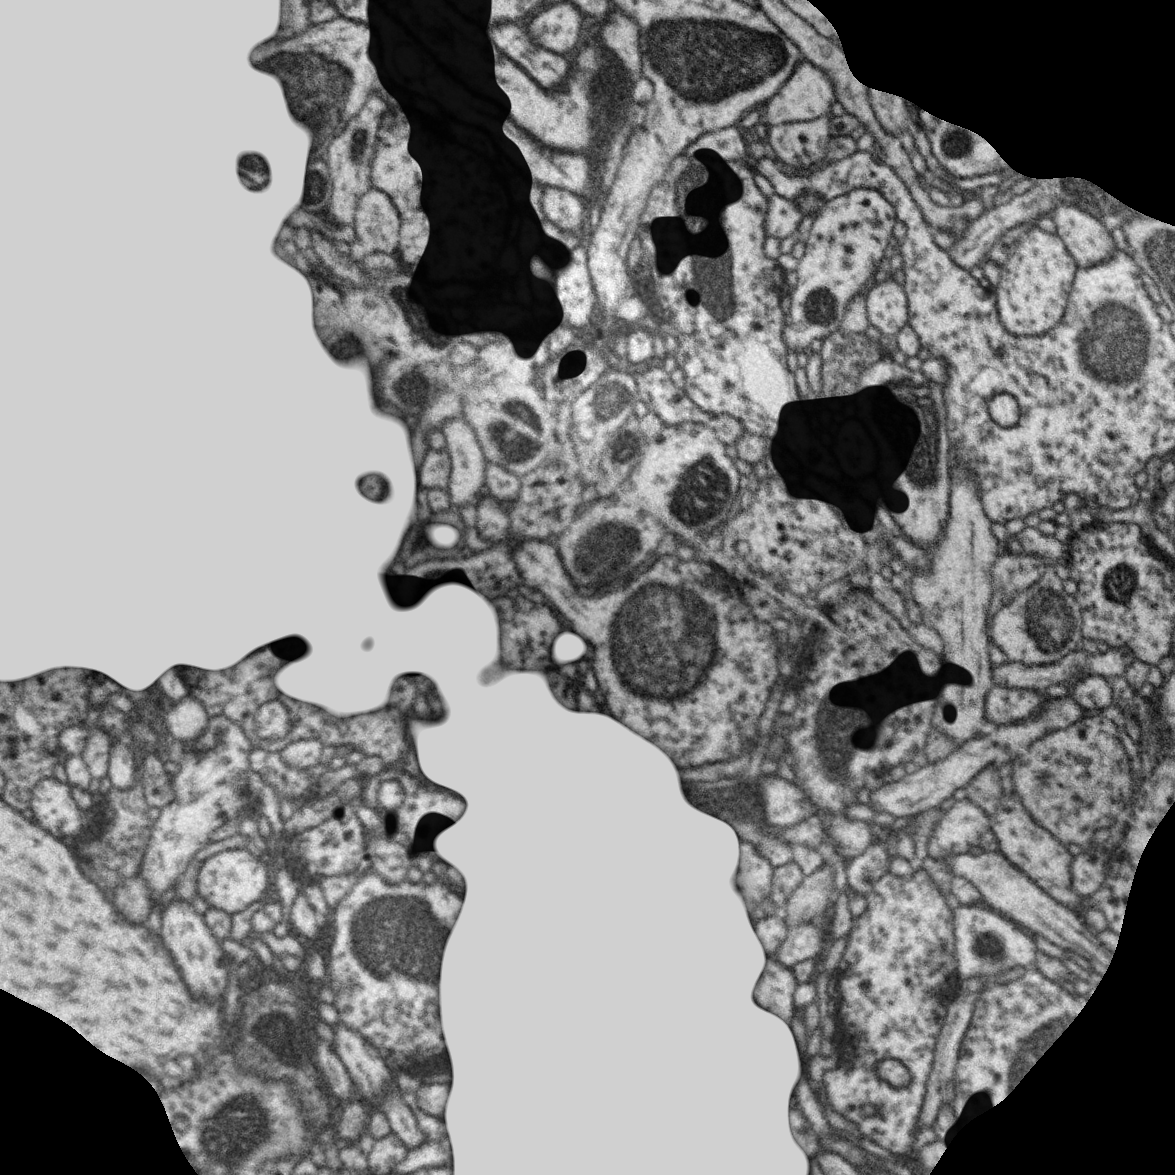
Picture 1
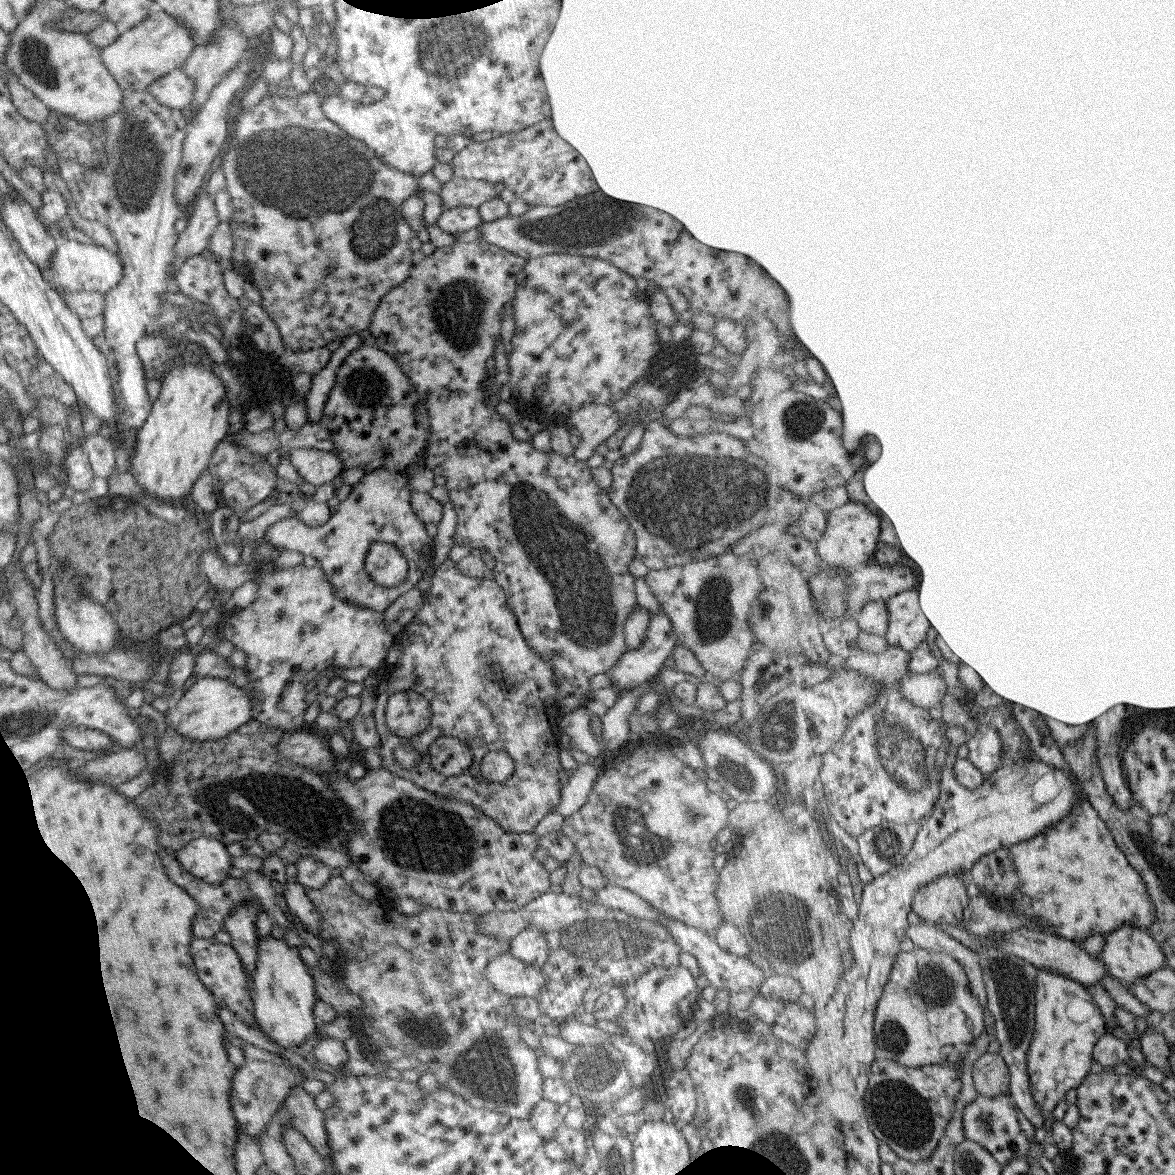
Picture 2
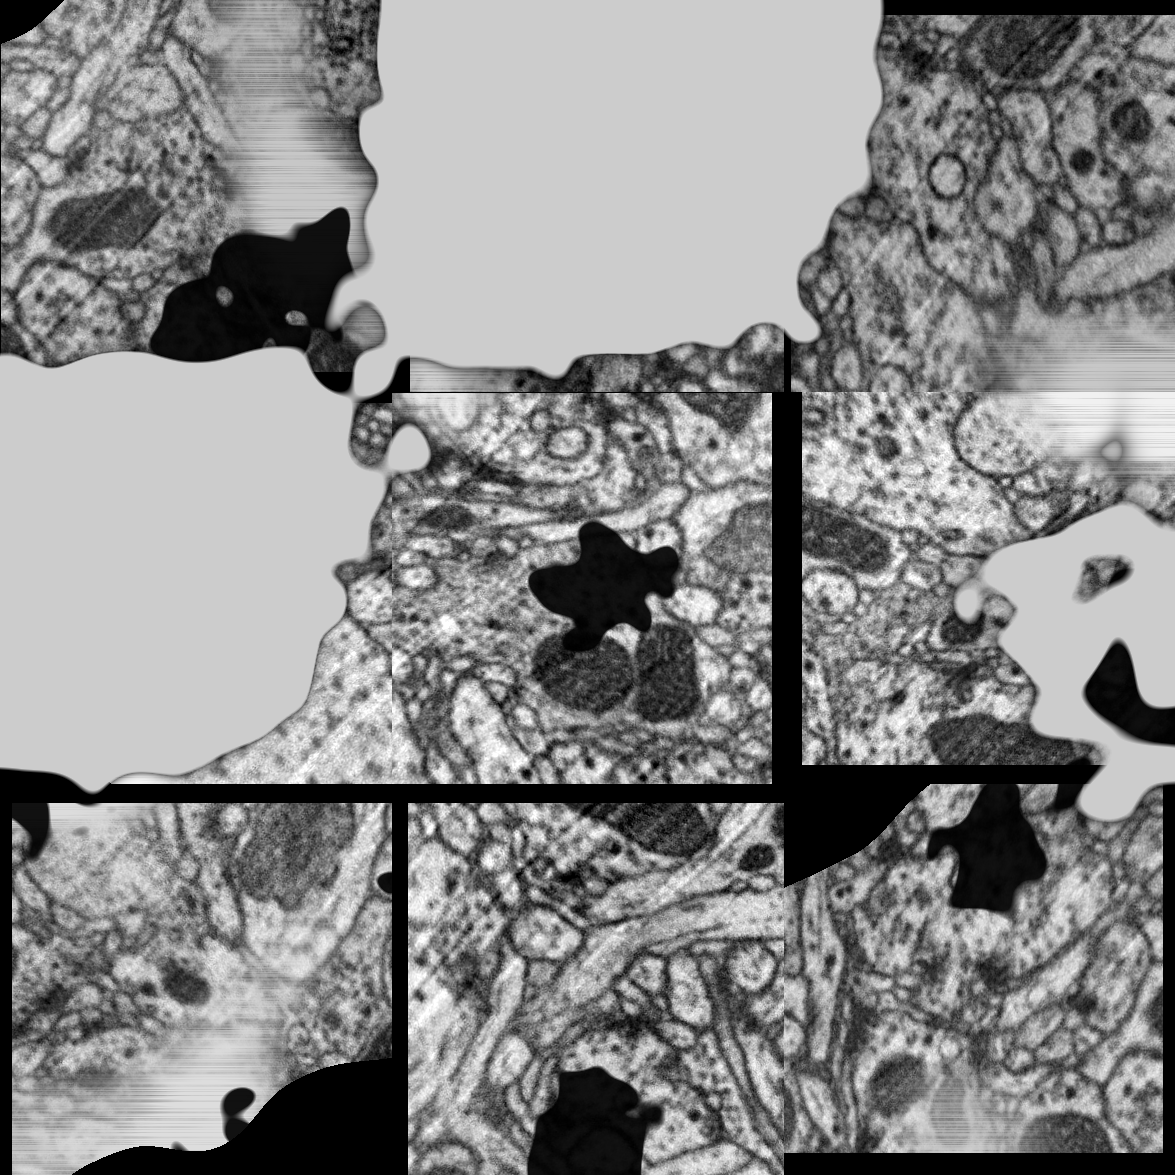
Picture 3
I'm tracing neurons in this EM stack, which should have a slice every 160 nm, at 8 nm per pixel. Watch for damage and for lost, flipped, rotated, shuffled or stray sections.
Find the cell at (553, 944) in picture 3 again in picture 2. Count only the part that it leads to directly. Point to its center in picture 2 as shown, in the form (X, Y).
(909, 626)

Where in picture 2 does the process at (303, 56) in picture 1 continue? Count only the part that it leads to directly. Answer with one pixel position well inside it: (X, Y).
(930, 1012)

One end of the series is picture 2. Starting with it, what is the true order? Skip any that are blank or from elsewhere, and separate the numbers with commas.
2, 3, 1

